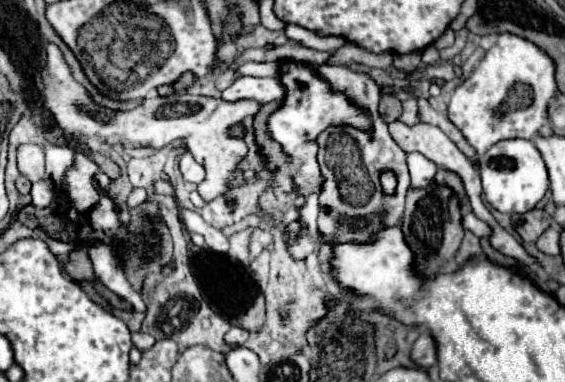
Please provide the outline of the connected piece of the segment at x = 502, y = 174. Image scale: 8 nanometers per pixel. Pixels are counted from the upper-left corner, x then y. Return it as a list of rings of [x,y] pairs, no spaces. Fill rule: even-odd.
[[[517,138],[493,144],[483,156],[479,156],[479,174],[487,202],[503,214],[525,214],[533,210],[549,190],[547,166],[531,140]]]

